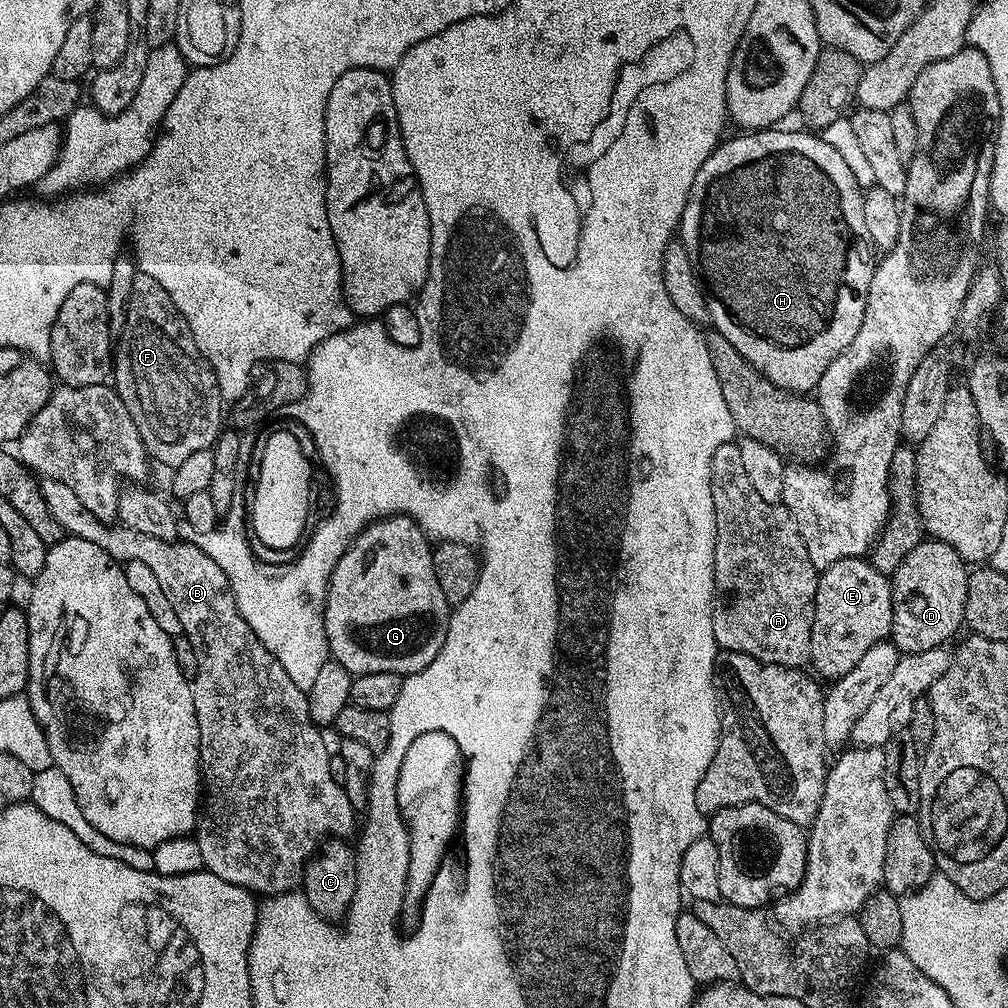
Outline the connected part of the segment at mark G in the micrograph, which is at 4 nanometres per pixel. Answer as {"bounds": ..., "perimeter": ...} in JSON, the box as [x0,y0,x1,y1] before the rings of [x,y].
{"bounds":[324,515,450,676],"perimeter":[[[411,515],[406,516],[385,516],[382,520],[376,520],[367,528],[361,528],[356,532],[352,545],[338,558],[338,566],[334,566],[334,574],[330,574],[328,583],[328,597],[324,603],[324,633],[328,639],[328,650],[331,659],[338,661],[346,670],[356,676],[370,674],[371,672],[389,672],[399,676],[412,676],[415,672],[421,672],[428,668],[434,658],[442,650],[442,642],[446,642],[446,634],[450,627],[450,605],[446,594],[442,594],[442,586],[438,586],[438,574],[434,574],[434,558],[432,557],[433,545],[422,530],[412,521]]]}

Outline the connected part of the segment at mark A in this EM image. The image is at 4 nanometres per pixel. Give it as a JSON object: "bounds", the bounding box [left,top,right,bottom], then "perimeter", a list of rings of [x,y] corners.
{"bounds":[710,443,818,669],"perimeter":[[[739,443],[723,444],[714,450],[714,458],[710,458],[710,494],[714,498],[714,514],[716,515],[716,545],[714,546],[714,582],[716,595],[712,601],[712,621],[714,622],[714,638],[717,649],[738,654],[750,654],[763,664],[781,664],[787,668],[803,669],[810,661],[810,634],[814,622],[814,602],[816,601],[816,581],[818,570],[814,562],[810,562],[810,554],[806,550],[806,542],[802,542],[802,534],[798,534],[798,526],[781,502],[771,504],[760,497],[750,486],[750,478],[746,478],[746,469],[742,466],[742,450]]]}

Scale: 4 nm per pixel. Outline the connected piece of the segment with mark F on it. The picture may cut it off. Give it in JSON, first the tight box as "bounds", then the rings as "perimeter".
{"bounds":[114,271,222,466],"perimeter":[[[137,271],[134,278],[126,322],[124,329],[118,333],[118,343],[114,348],[114,387],[130,410],[130,418],[134,418],[134,426],[138,426],[144,449],[155,463],[157,460],[160,464],[175,466],[186,462],[190,454],[211,448],[221,434],[222,397],[214,370],[200,355],[182,314],[178,314],[174,302],[170,302],[170,294],[166,294],[166,290],[162,290],[162,286],[158,286],[150,274],[142,271]]]}

